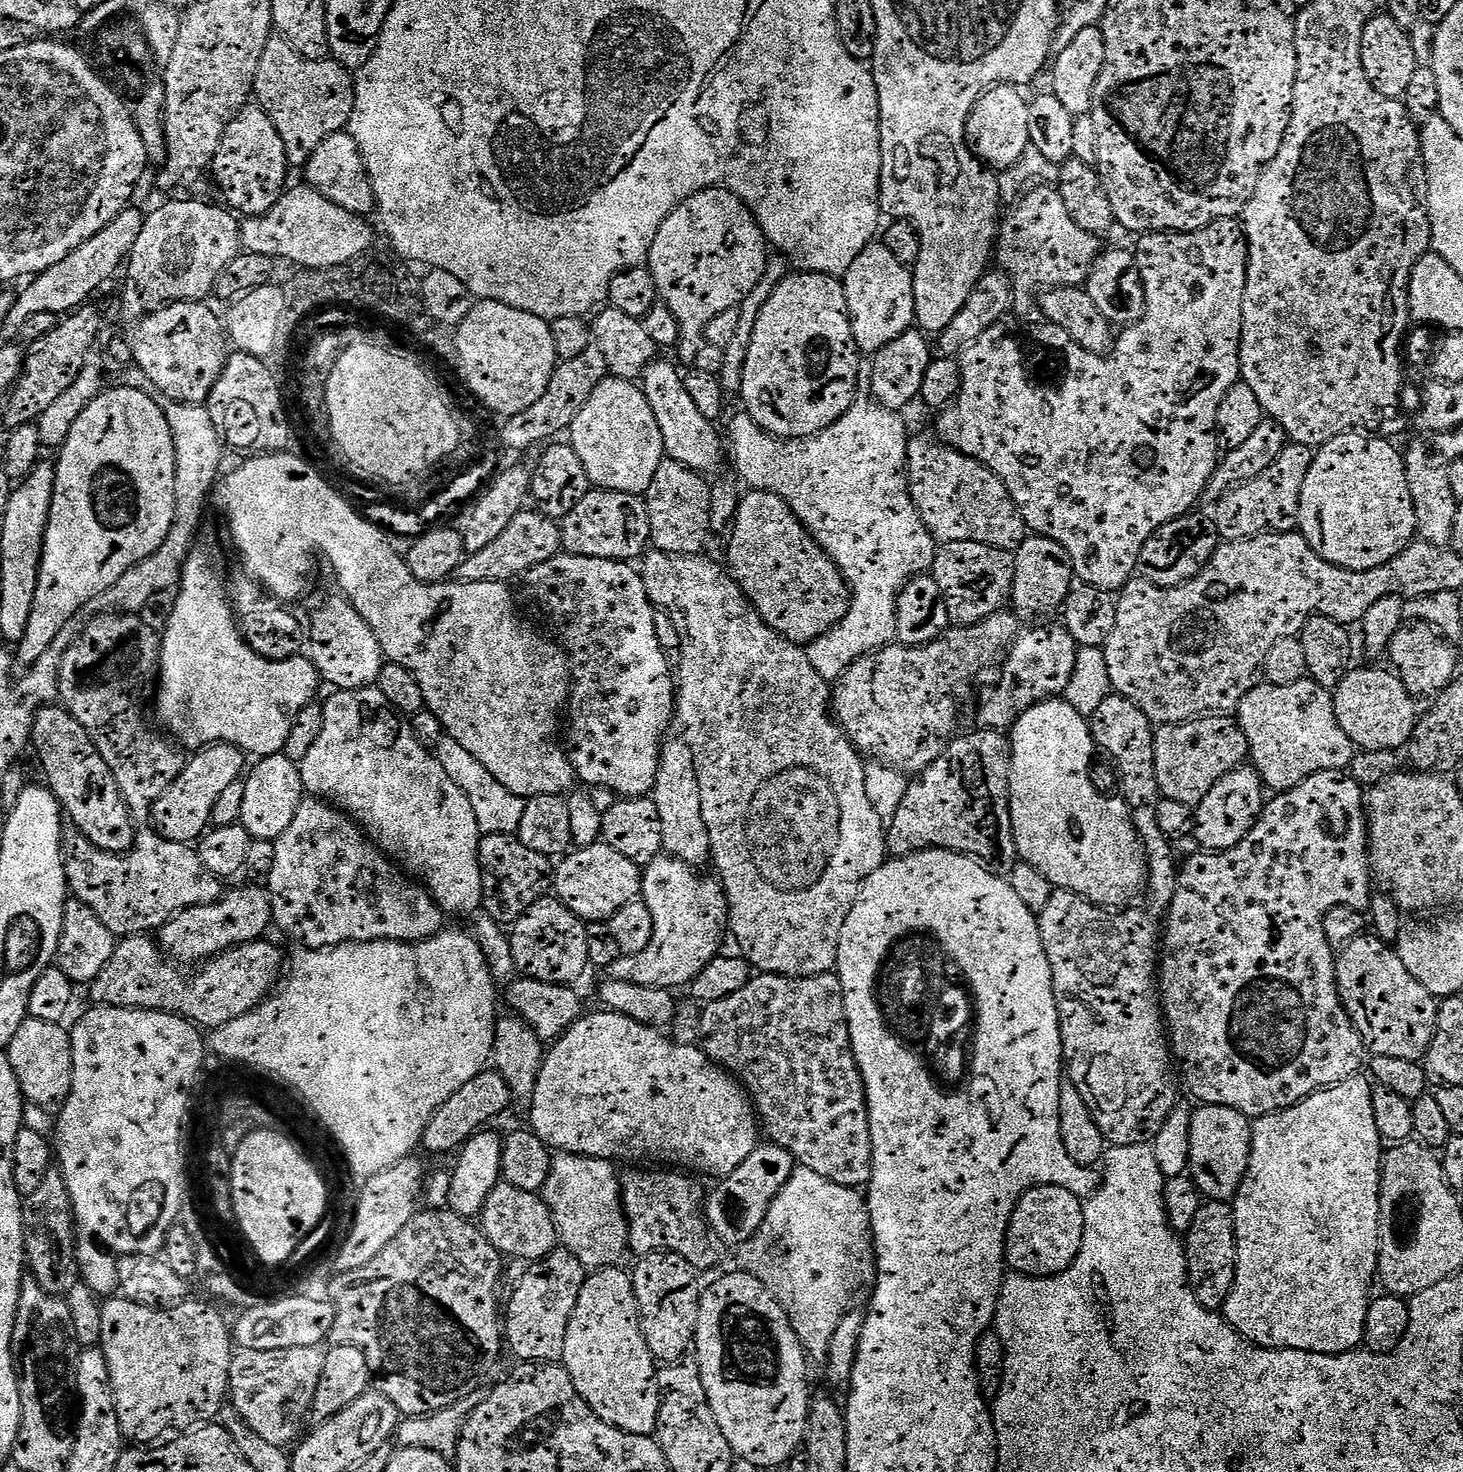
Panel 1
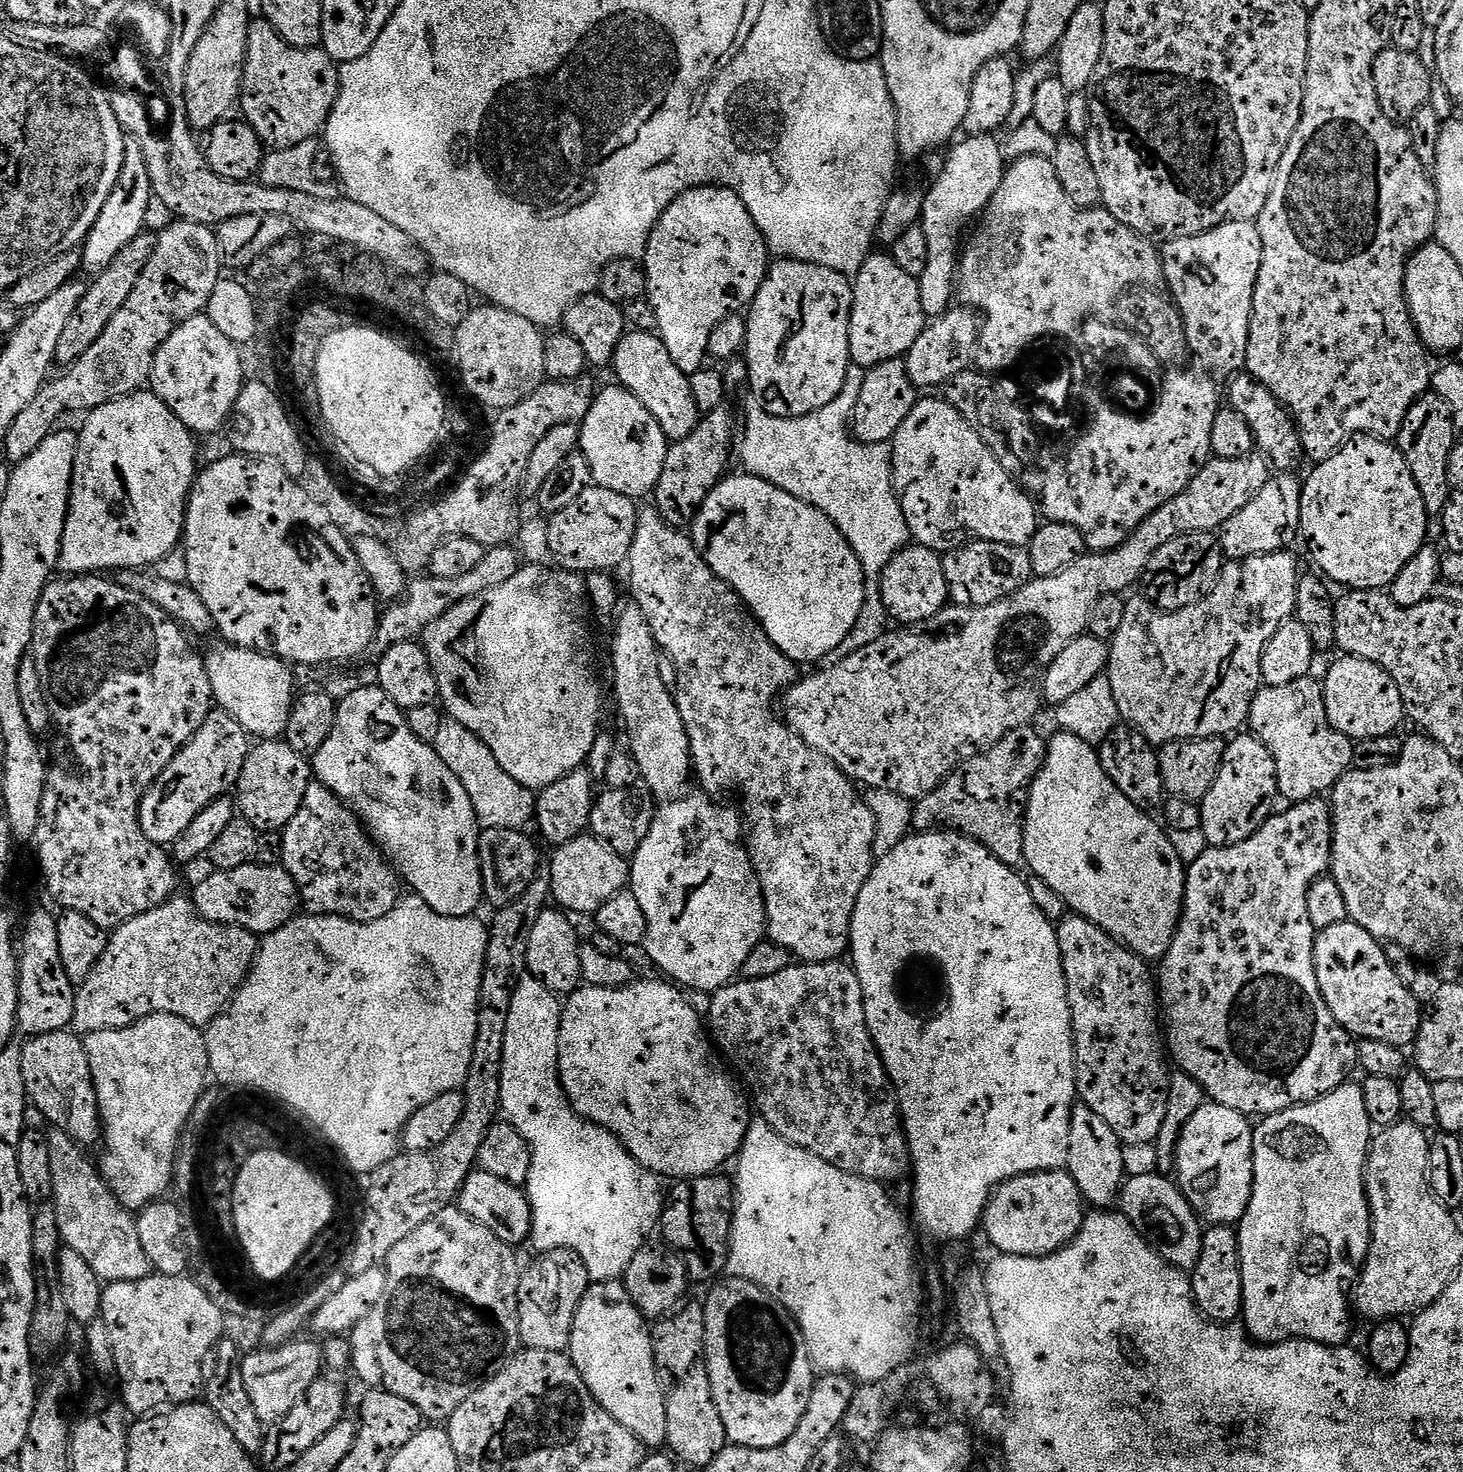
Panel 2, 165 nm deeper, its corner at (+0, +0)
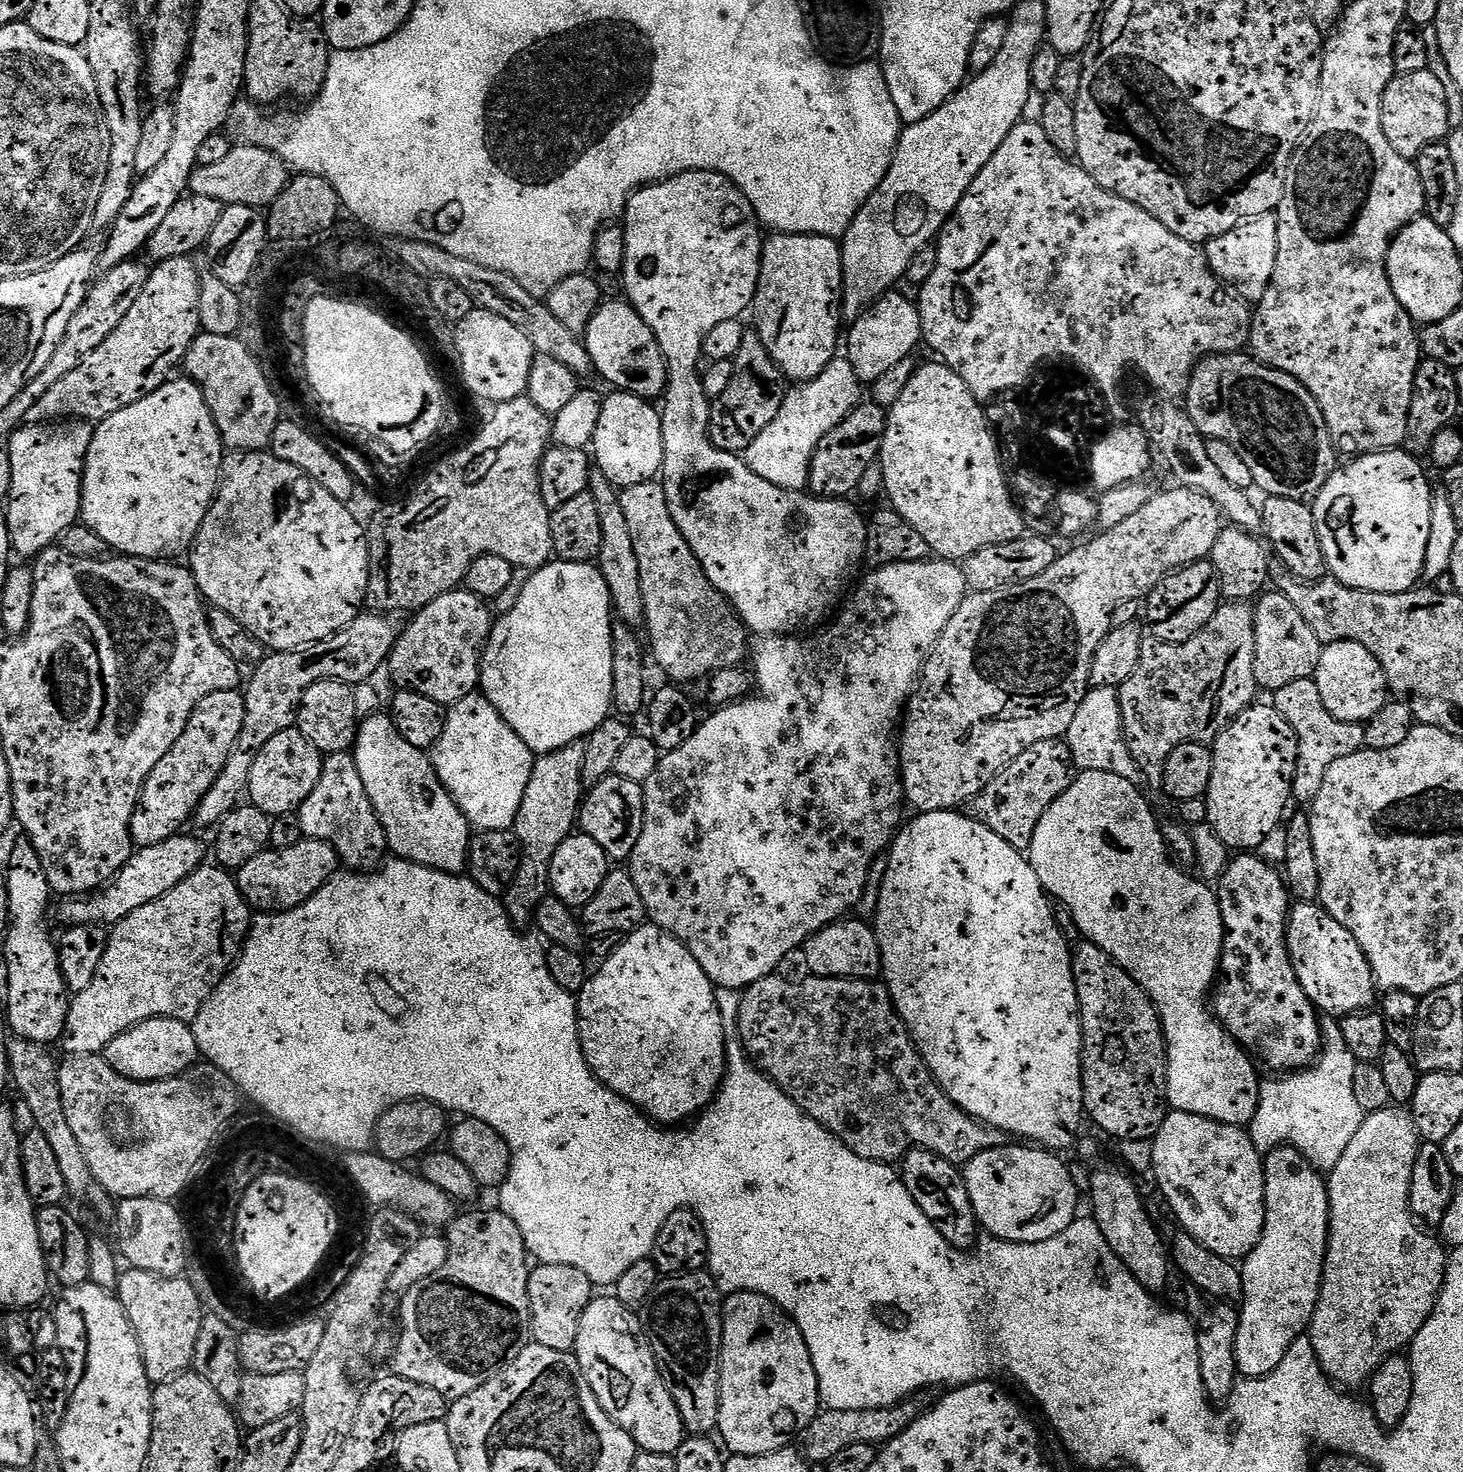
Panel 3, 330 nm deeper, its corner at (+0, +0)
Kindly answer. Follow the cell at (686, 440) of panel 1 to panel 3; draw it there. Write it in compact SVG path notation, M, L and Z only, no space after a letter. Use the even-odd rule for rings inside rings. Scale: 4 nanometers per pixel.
M608 298L597 308L592 315L588 328L582 334L584 345L592 359L595 375L601 376L608 384L613 384L613 389L629 392L638 398L649 402L656 402L663 397L668 386L668 367L664 361L662 350L646 322L638 315L635 308L624 298Z

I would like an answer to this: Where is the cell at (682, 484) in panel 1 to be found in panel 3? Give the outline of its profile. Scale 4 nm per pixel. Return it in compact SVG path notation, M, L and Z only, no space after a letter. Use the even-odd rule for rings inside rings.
M755 330L745 331L742 346L734 361L736 369L734 378L730 378L730 386L726 386L726 394L711 401L712 413L708 419L708 437L718 450L742 454L774 422L774 414L782 410L782 402L786 391L786 381L780 366L775 364L762 346L759 334Z

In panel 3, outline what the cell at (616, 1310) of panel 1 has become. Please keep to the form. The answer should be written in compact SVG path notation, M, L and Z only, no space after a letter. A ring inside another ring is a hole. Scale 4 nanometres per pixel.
M597 1295L586 1306L586 1310L578 1322L574 1355L580 1364L580 1374L584 1377L585 1384L590 1386L590 1390L598 1398L602 1410L606 1410L609 1418L630 1434L637 1449L640 1452L671 1456L686 1439L684 1423L678 1414L678 1408L674 1406L674 1398L670 1398L664 1379L660 1377L651 1348L643 1339L636 1340L638 1328L637 1325L636 1328L632 1325L632 1316L633 1313L625 1308L624 1303L617 1300L615 1295Z

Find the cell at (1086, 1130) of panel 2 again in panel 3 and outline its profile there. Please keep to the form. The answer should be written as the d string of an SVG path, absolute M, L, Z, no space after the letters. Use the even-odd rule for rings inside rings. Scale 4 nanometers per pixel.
M1104 1168L1101 1172L1096 1172L1088 1180L1088 1196L1092 1199L1091 1219L1095 1220L1102 1238L1114 1250L1114 1254L1138 1278L1138 1282L1143 1288L1147 1288L1153 1294L1160 1294L1160 1291L1168 1284L1168 1264L1170 1268L1170 1256L1164 1252L1164 1244L1160 1241L1160 1236L1156 1233L1156 1228L1152 1225L1150 1217L1144 1213L1144 1204L1140 1201L1140 1192L1136 1189L1136 1184L1131 1180L1131 1175L1123 1176L1120 1172L1115 1172L1112 1168Z

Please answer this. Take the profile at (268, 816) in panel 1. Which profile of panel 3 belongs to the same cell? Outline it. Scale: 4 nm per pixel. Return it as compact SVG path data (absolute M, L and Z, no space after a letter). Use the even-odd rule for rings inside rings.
M293 726L274 734L254 758L254 767L250 770L250 782L246 793L251 807L273 818L284 818L295 813L310 798L318 778L324 773L322 754Z

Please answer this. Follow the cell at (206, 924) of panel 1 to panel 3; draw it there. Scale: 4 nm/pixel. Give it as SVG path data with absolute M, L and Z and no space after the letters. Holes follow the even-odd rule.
M302 838L289 848L265 850L250 858L246 866L235 869L234 879L249 909L260 914L289 912L299 904L306 903L322 885L327 884L333 871L331 868L337 867L337 864L336 851L327 841Z

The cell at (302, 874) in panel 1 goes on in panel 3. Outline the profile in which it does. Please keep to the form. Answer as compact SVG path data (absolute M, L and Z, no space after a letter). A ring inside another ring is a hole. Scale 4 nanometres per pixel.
M334 752L325 755L323 761L324 773L318 778L318 786L314 786L310 798L306 798L298 810L300 831L309 840L327 841L336 851L339 863L348 867L345 869L356 874L367 873L381 863L380 820L362 786L362 778L358 778L351 755L348 752Z

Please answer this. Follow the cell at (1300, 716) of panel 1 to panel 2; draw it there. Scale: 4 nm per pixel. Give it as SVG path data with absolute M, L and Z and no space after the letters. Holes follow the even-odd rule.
M1311 675L1286 682L1286 686L1264 686L1257 692L1248 711L1248 724L1251 731L1270 750L1276 767L1276 790L1288 802L1299 802L1319 797L1327 793L1342 778L1344 772L1353 767L1354 741L1346 734L1334 730L1326 714L1324 686Z

